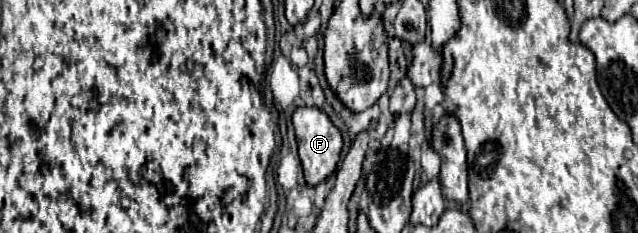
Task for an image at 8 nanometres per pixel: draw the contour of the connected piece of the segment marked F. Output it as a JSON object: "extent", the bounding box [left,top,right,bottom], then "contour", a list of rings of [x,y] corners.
{"extent":[293,107,343,185],"contour":[[[297,107],[293,113],[293,127],[297,135],[305,181],[307,185],[317,185],[325,181],[337,169],[337,163],[341,159],[341,149],[343,149],[343,135],[335,127],[335,123],[329,119],[329,115],[319,107]]]}

